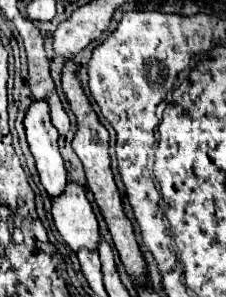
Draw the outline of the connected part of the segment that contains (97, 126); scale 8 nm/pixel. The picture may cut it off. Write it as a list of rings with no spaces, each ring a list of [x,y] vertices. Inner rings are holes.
[[[68,59],[62,67],[62,91],[68,99],[68,105],[72,109],[72,113],[76,115],[76,123],[78,123],[78,133],[72,141],[72,147],[76,151],[76,155],[80,157],[82,165],[84,165],[84,171],[86,171],[86,179],[88,179],[88,187],[90,191],[94,193],[96,197],[96,203],[108,223],[108,229],[110,229],[110,235],[114,239],[114,245],[120,253],[120,259],[122,263],[126,265],[126,271],[130,273],[130,277],[136,281],[136,279],[144,279],[146,277],[146,261],[142,257],[142,251],[136,243],[136,237],[134,237],[134,231],[132,231],[132,223],[128,221],[128,217],[124,215],[124,209],[122,209],[122,201],[120,201],[120,193],[116,189],[116,183],[114,183],[114,177],[112,177],[112,169],[110,169],[110,155],[108,155],[108,131],[104,129],[104,125],[98,121],[96,113],[92,111],[92,105],[82,89],[82,83],[76,75],[76,69],[78,69],[78,63],[74,59]]]

